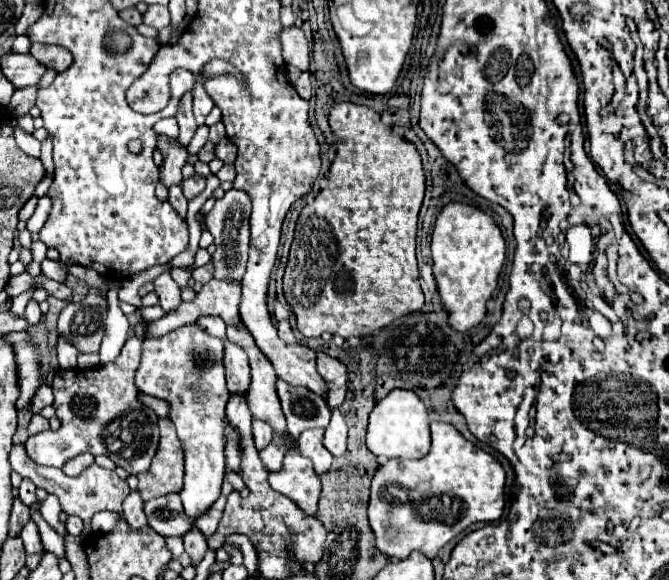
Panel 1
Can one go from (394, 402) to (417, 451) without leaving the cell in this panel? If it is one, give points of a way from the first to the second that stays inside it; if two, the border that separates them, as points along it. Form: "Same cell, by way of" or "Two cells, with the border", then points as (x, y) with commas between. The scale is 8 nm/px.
Same cell, by way of (402, 429)

